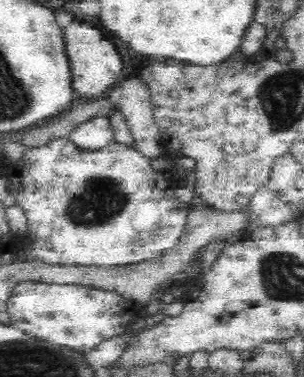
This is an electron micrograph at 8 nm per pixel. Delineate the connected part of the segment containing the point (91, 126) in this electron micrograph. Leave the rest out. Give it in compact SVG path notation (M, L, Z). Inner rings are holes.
M95 115L78 125L68 136L84 150L97 150L113 139L112 122L107 115Z

